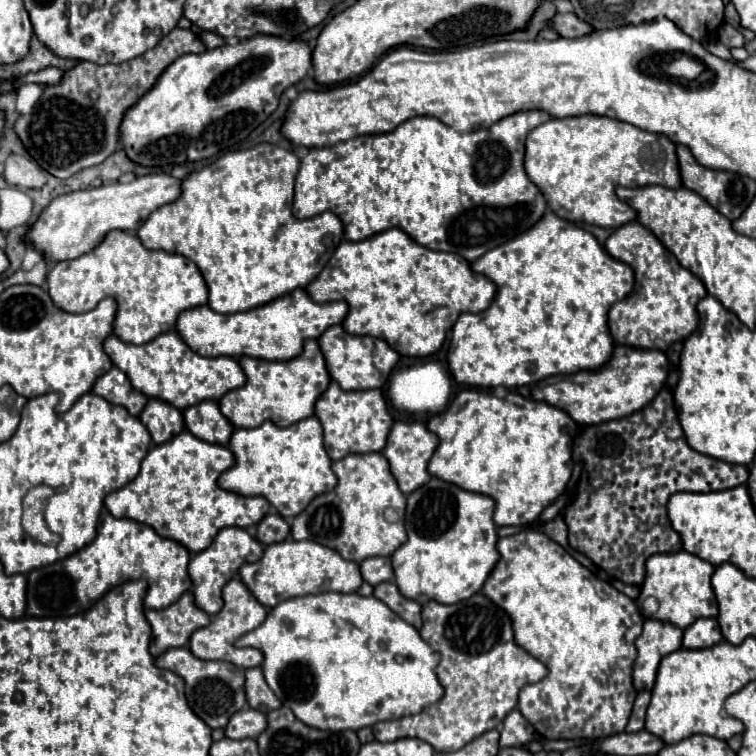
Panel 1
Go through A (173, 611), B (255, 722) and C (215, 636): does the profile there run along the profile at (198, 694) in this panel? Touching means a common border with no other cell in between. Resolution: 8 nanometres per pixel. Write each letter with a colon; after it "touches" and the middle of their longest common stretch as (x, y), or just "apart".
A: touches (169, 648)
B: touches (233, 714)
C: touches (213, 659)

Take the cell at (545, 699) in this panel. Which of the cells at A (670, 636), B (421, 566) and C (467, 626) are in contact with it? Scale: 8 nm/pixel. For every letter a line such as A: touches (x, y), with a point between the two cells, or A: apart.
A: touches (636, 655)
B: touches (494, 565)
C: touches (518, 645)

